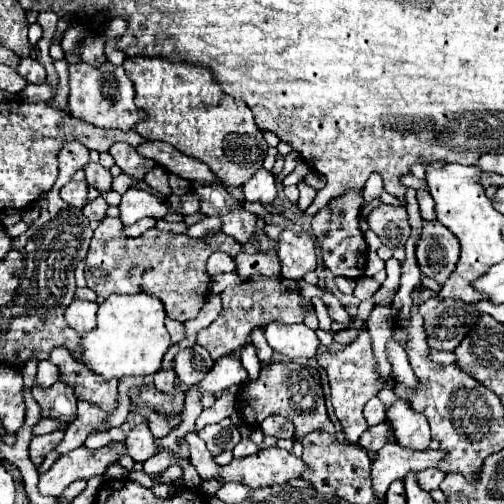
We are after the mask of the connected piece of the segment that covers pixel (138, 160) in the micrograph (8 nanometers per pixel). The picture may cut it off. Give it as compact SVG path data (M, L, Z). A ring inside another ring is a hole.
M126 142L112 144L112 148L108 152L116 160L116 164L122 168L122 172L126 172L128 176L132 176L136 180L142 180L146 176L146 172L150 172L156 166L154 160L144 158L142 154L136 152L134 146L130 146Z

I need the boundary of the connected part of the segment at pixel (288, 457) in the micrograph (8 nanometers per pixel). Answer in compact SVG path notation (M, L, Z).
M266 448L254 456L234 458L228 466L222 466L220 478L224 482L240 482L250 488L262 488L268 484L286 484L298 478L306 470L306 464L294 454L282 448Z

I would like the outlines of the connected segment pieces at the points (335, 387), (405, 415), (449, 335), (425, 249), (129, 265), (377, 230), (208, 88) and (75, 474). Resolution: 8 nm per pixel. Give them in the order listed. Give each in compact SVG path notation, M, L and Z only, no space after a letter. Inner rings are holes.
M360 334L354 344L342 348L340 352L326 352L318 356L318 362L328 370L330 388L332 388L332 406L342 424L342 432L350 444L356 444L360 434L368 428L362 416L364 404L370 398L374 398L382 390L382 384L386 382L386 378L376 370L376 358L372 352L370 334Z
M402 398L396 400L396 404L388 410L388 420L392 424L392 430L396 434L398 444L412 450L426 450L430 444L430 426L428 420L414 412L410 404Z
M428 298L418 306L424 328L428 334L428 346L432 350L454 350L460 340L464 340L466 332L474 328L478 322L478 312L472 304L466 304L462 300L440 300L440 298Z
M436 220L434 222L424 222L424 230L422 230L422 236L420 236L418 246L416 246L416 258L418 258L422 274L436 280L442 286L444 280L454 272L454 268L458 264L458 256L460 256L460 244L454 238L454 234L448 232L448 228L442 226Z
M104 218L94 230L90 250L86 256L86 286L98 296L110 294L136 294L146 292L164 302L172 320L186 322L198 316L208 298L210 276L206 272L206 260L215 251L226 252L234 257L240 252L240 244L230 236L218 231L214 236L194 239L160 232L158 228L147 230L138 238L128 238L122 232L120 218ZM106 262L114 262L108 264ZM126 262L126 264L116 264ZM114 266L114 268L110 268Z
M380 204L368 214L366 220L370 224L370 230L390 250L402 248L410 236L410 224L408 224L408 214L404 206Z
M134 56L126 58L124 70L134 82L136 106L148 114L148 118L138 122L134 128L142 138L168 142L186 156L202 160L222 180L224 186L242 186L258 168L262 168L268 144L264 140L264 134L254 124L252 110L244 102L236 102L232 96L222 92L222 88L216 84L216 76L210 74L210 68L168 62L162 56Z
M116 442L114 446L104 446L98 450L88 450L88 448L78 448L62 458L58 458L48 472L40 476L38 490L44 496L54 496L58 498L62 490L72 484L78 478L90 480L94 476L100 476L106 472L108 466L118 464L120 456L128 454L126 452L126 442Z

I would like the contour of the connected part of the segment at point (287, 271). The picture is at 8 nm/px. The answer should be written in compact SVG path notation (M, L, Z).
M301 226L286 229L276 246L278 258L282 262L282 276L300 280L306 272L316 270L317 255L315 238Z

